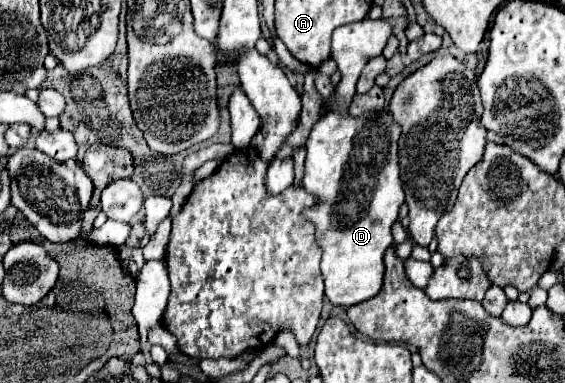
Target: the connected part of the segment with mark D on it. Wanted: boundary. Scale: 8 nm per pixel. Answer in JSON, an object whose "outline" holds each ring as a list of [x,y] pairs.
{"outline":[[[390,110],[364,112],[360,116],[328,112],[312,128],[306,140],[306,162],[302,184],[306,190],[318,196],[318,204],[306,210],[306,218],[316,224],[316,238],[322,248],[322,276],[326,286],[326,298],[334,306],[354,306],[382,288],[384,280],[384,252],[392,246],[392,224],[398,220],[398,210],[404,204],[404,188],[398,166],[398,138],[402,128],[392,118]]]}

